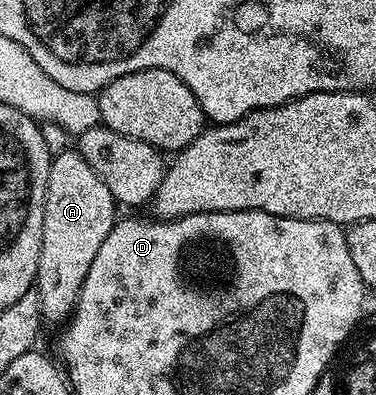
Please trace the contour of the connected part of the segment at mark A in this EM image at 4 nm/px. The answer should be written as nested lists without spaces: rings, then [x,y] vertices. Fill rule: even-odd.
[[[68,148],[52,157],[45,196],[41,260],[34,285],[48,323],[62,323],[74,311],[79,290],[85,284],[85,276],[89,276],[89,264],[93,264],[101,244],[105,244],[105,236],[115,227],[115,210],[117,203],[109,188],[105,188],[101,176],[89,168],[78,149]]]

